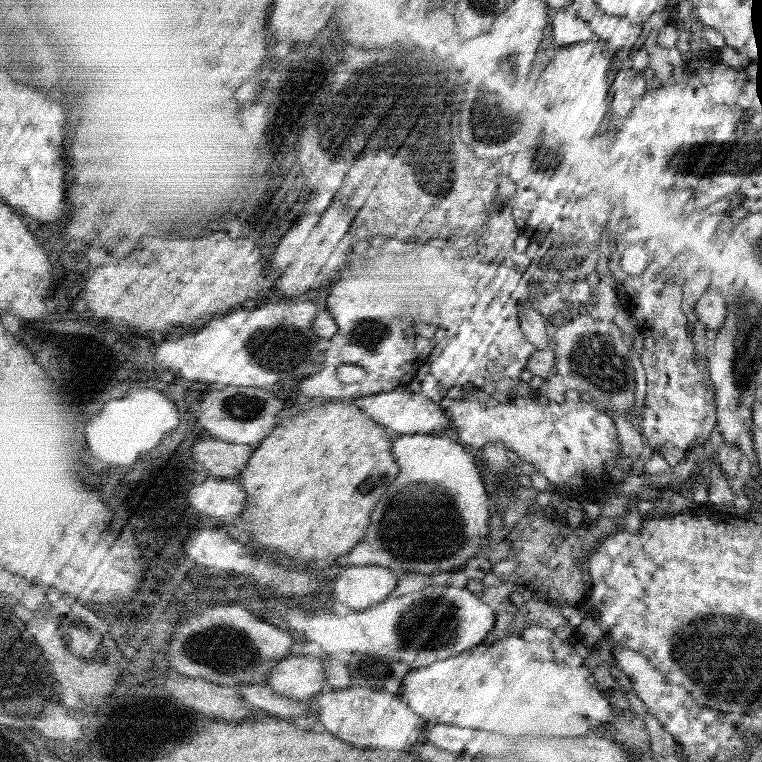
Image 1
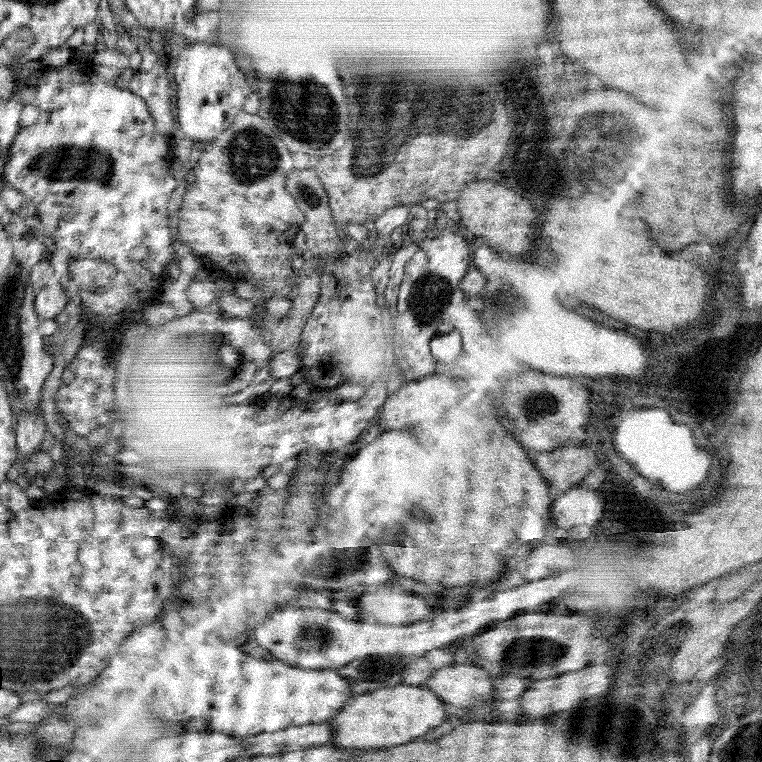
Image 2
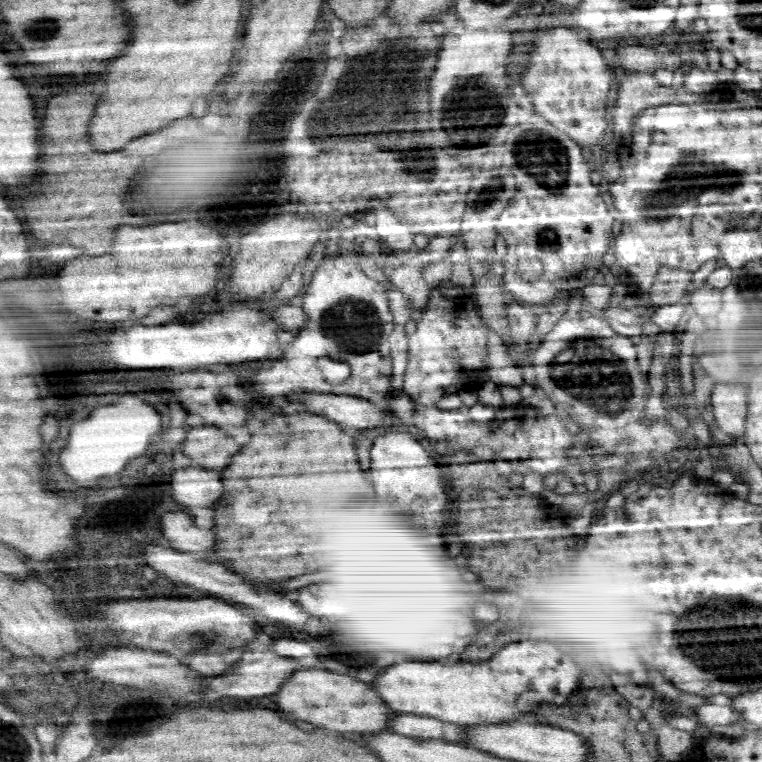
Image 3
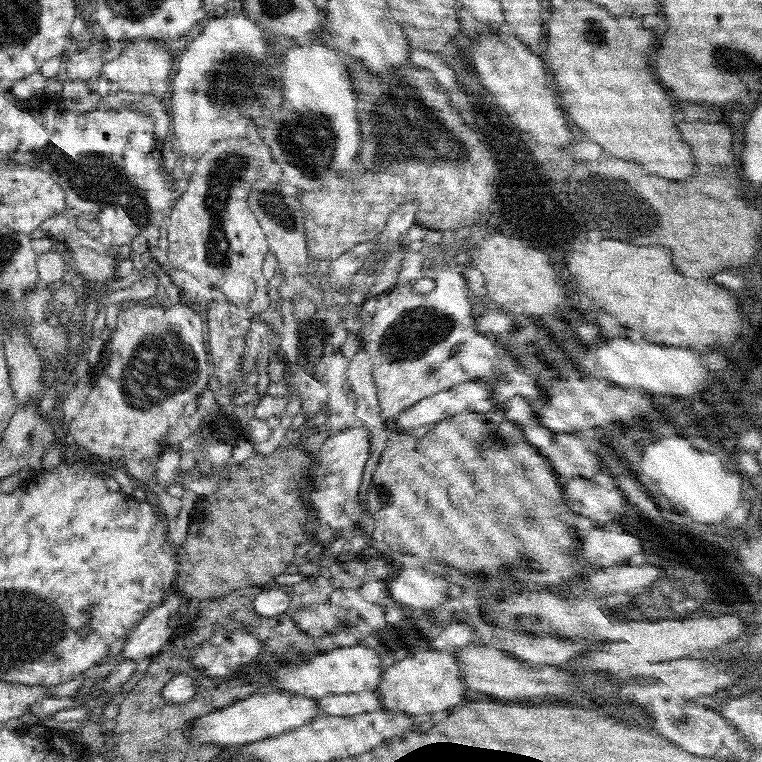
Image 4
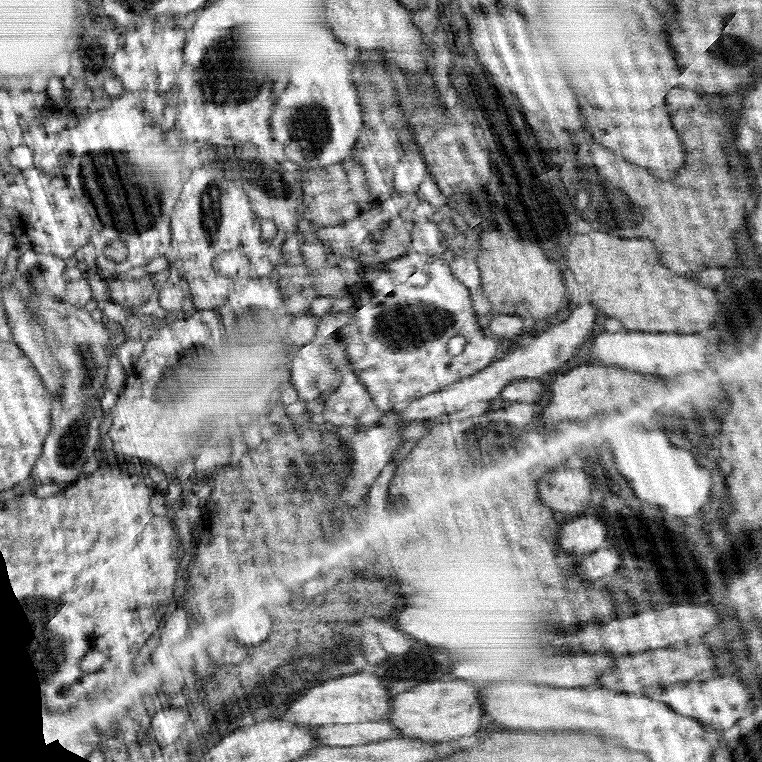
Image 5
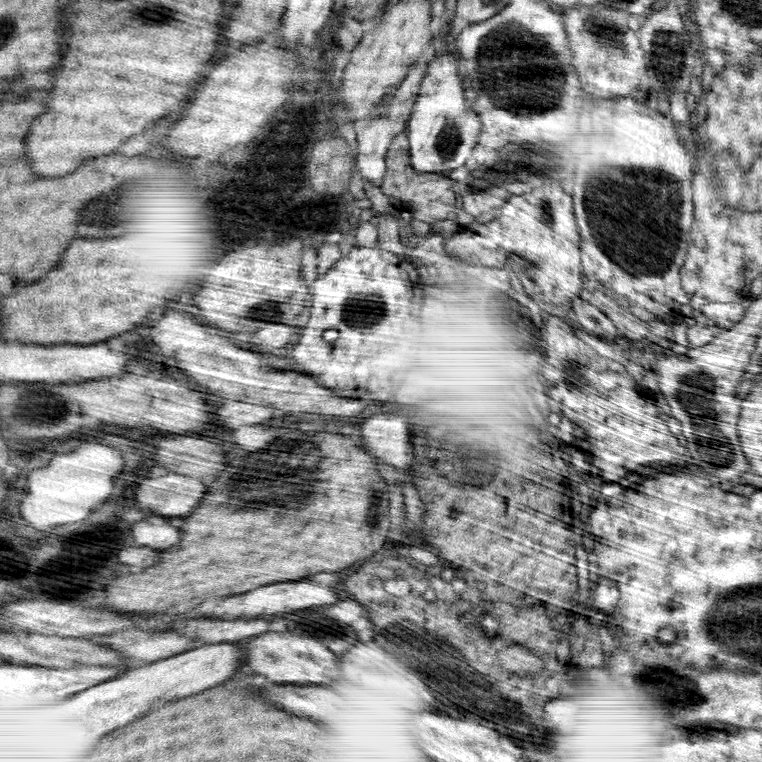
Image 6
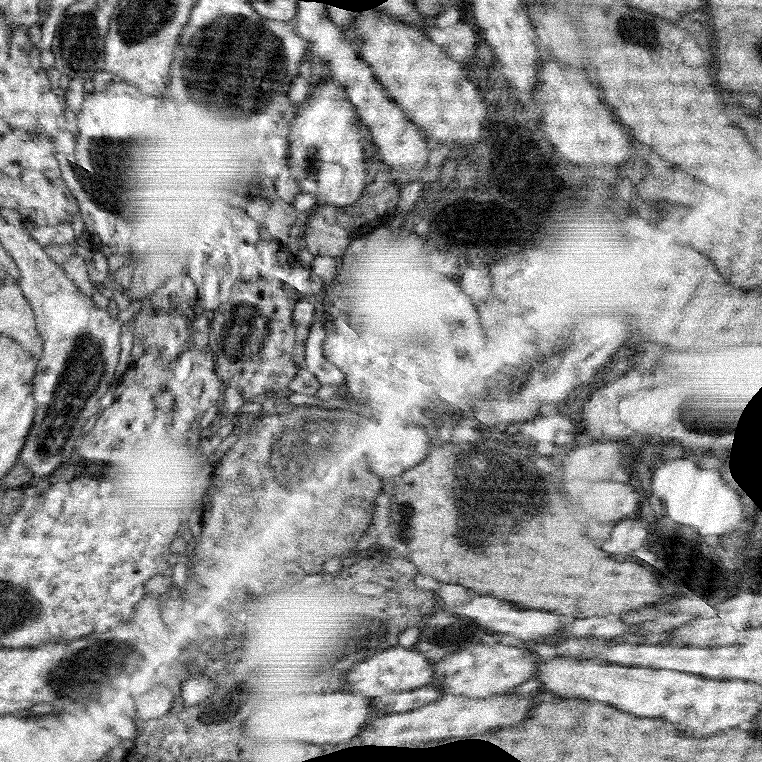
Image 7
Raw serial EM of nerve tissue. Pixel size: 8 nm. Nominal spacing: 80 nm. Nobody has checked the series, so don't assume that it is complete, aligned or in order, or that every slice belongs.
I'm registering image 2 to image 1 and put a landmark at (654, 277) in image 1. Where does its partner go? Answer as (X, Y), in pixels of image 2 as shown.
(114, 271)

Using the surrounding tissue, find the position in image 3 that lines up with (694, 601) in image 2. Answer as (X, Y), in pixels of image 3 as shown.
(54, 590)

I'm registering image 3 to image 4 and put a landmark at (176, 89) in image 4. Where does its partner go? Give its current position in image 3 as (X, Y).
(597, 82)

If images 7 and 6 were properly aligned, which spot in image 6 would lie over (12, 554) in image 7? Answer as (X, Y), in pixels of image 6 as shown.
(744, 553)

